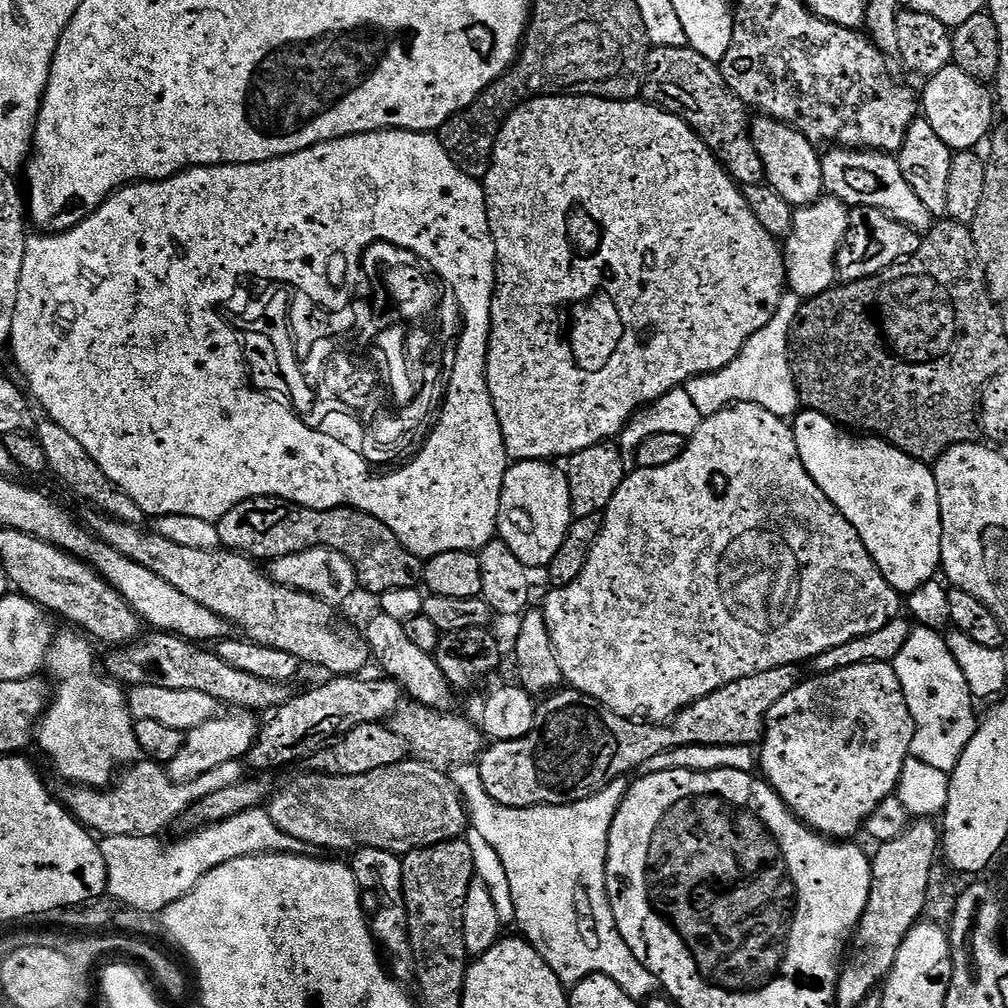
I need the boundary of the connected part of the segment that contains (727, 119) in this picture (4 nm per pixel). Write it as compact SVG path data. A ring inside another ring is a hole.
M653 47L648 54L648 68L644 72L642 96L648 103L658 106L664 112L682 118L682 122L689 124L700 135L702 142L706 142L706 146L710 146L710 150L716 155L716 161L728 171L728 175L737 184L747 186L765 183L762 158L758 158L758 150L754 150L754 142L752 141L750 109L748 105L742 103L738 94L734 94L734 90L730 90L730 86L726 86L717 61L702 58L702 54L698 54L698 50L689 47Z

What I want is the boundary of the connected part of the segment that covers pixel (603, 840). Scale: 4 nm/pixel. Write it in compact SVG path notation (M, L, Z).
M476 764L458 766L451 769L450 775L452 777L452 785L460 791L464 806L468 810L470 827L478 830L486 838L486 841L490 842L490 846L498 852L498 857L501 858L502 865L506 868L506 875L510 880L510 893L513 894L514 910L516 911L515 927L520 927L521 930L519 929L519 931L522 933L523 939L532 944L534 950L538 950L538 954L542 954L546 966L550 966L550 970L554 970L554 974L558 974L558 978L566 986L575 986L580 980L585 980L588 976L593 976L594 974L606 974L610 978L614 978L614 982L618 982L618 986L622 986L622 990L626 990L626 994L630 994L632 1000L644 1002L649 998L655 997L658 992L656 976L650 970L646 970L646 966L642 966L642 962L638 962L638 958L634 958L630 946L626 946L626 942L614 922L614 910L610 910L610 898L606 890L606 854L608 853L610 826L614 822L614 814L618 810L618 806L624 801L624 795L628 793L629 781L624 778L612 780L598 794L594 794L582 802L574 802L573 804L539 804L537 808L511 808L494 802L494 798L490 798L486 794L486 790L482 786L480 769Z

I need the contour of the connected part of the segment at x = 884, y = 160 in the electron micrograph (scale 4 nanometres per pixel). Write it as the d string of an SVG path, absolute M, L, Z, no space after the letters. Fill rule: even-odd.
M832 146L822 156L822 178L825 193L852 208L877 208L921 234L927 233L934 223L932 212L926 210L918 194L910 190L910 182L906 182L895 155L879 150Z

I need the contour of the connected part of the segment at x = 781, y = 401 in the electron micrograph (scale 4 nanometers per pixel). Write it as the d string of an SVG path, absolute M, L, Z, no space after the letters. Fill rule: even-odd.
M791 299L783 300L780 311L770 318L770 322L766 322L766 326L762 326L762 330L758 330L758 334L749 338L734 362L722 370L688 381L686 387L690 399L694 401L701 418L718 414L731 404L757 404L770 410L770 414L785 418L795 417L801 411L800 395L792 373L792 358L788 354L788 339L792 333L792 323L796 321L793 308Z

